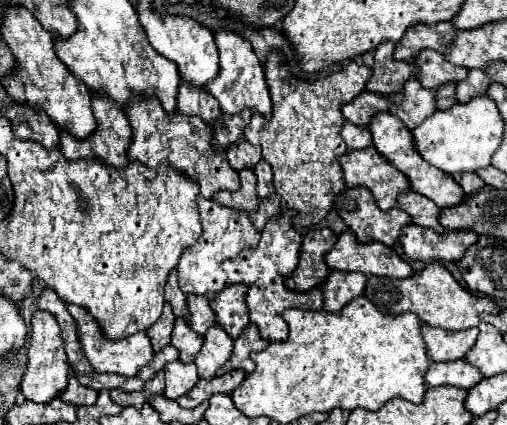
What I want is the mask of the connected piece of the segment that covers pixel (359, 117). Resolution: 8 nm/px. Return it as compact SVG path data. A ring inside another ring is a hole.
M362 91L356 99L352 99L350 103L346 103L342 107L342 113L344 113L346 121L350 121L354 125L360 125L360 127L366 127L376 113L388 111L390 105L392 103L384 95L380 95L380 93Z

